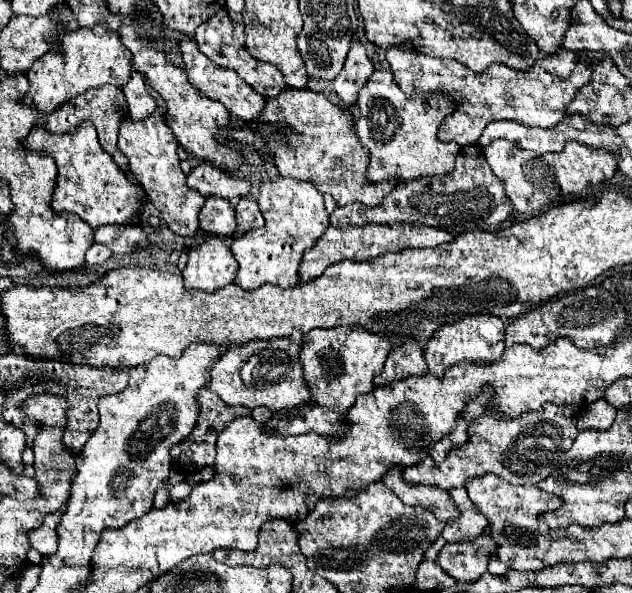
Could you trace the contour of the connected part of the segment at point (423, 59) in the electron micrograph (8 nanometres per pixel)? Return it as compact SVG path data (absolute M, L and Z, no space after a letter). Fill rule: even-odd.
M392 45L386 49L386 61L390 63L390 69L394 73L396 83L404 93L454 93L460 105L448 117L440 131L438 139L442 141L456 141L460 147L472 145L480 139L484 127L490 121L500 119L512 119L520 125L534 125L534 127L554 127L560 123L566 115L566 105L574 99L576 91L592 79L592 69L586 69L586 57L590 61L608 57L602 51L582 51L582 57L576 61L574 71L568 77L556 77L548 71L542 71L540 67L530 67L530 71L516 71L500 63L492 63L486 71L476 73L462 63L456 63L452 59L434 59L428 57L412 45Z

